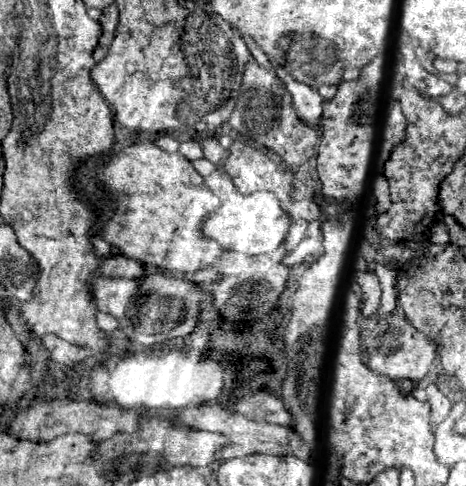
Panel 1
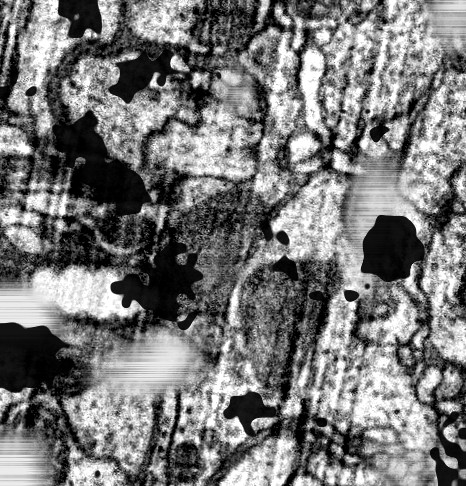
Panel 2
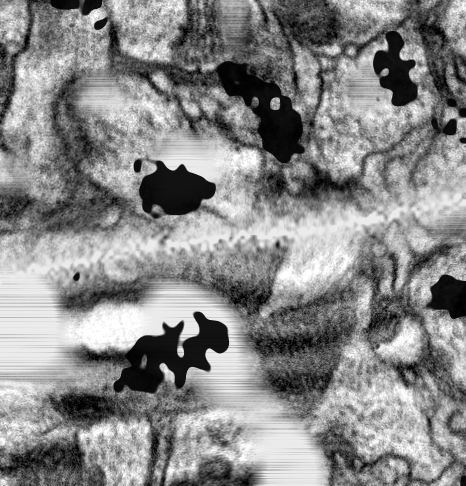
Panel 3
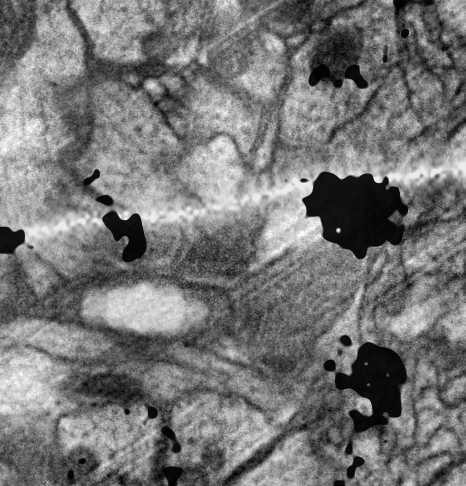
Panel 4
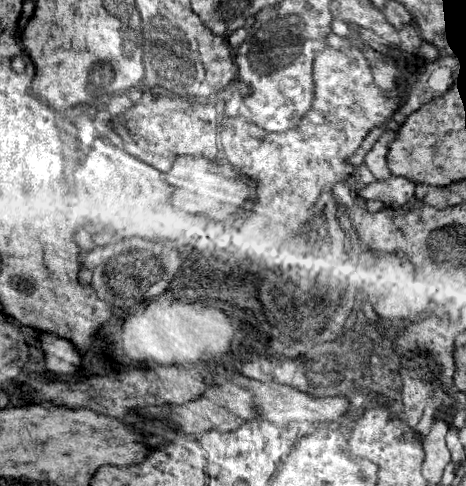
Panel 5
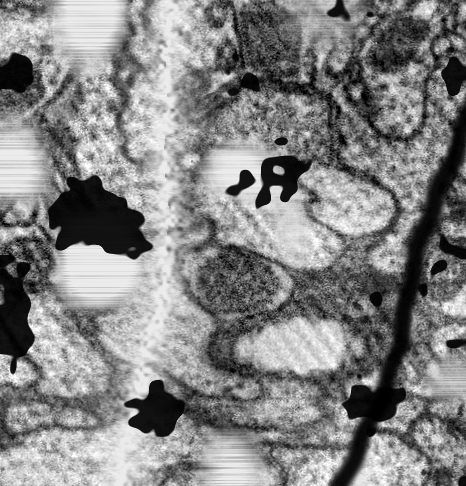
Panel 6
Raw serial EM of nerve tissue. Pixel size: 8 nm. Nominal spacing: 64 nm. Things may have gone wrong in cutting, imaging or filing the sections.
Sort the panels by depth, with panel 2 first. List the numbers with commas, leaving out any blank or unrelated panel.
2, 3, 1, 4, 5, 6

